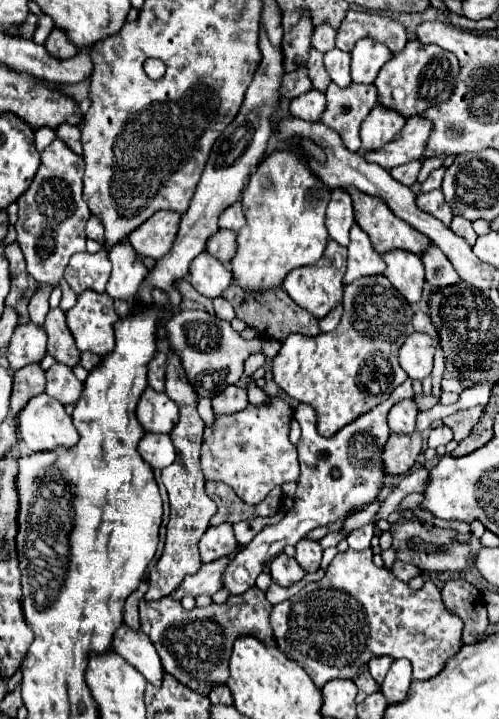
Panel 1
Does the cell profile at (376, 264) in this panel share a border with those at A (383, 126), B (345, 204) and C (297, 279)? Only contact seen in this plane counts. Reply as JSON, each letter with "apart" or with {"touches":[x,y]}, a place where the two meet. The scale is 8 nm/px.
{"A":"apart","B":{"touches":[349,234]},"C":{"touches":[342,277]}}

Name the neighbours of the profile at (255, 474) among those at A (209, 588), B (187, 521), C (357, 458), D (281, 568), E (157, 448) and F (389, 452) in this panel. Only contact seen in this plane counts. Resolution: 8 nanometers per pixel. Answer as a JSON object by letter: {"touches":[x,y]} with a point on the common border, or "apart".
{"A":"apart","B":{"touches":[199,455]},"C":{"touches":[298,462]},"D":"apart","E":"apart","F":"apart"}

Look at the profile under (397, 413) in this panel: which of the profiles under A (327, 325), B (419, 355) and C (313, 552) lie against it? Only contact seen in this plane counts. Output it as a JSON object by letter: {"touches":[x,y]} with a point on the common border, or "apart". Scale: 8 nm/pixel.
{"A":"apart","B":"apart","C":"apart"}

